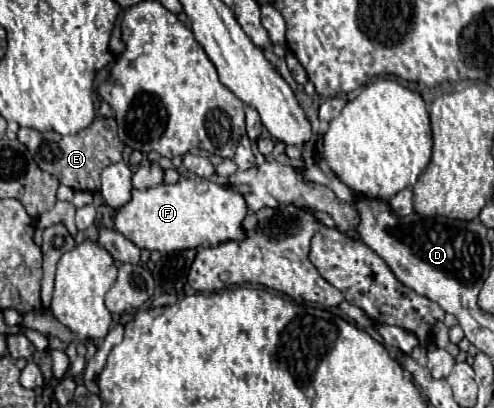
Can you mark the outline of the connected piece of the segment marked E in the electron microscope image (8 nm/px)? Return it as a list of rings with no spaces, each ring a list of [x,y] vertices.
[[[96,117],[90,129],[80,131],[76,135],[66,135],[66,137],[54,131],[42,133],[36,129],[22,127],[18,131],[18,141],[28,147],[28,151],[32,153],[40,169],[58,177],[62,185],[68,185],[78,191],[90,191],[90,193],[100,191],[100,171],[106,165],[122,161],[122,149],[124,149],[124,143],[120,141],[118,131],[116,131],[116,121],[106,119],[106,117]]]

